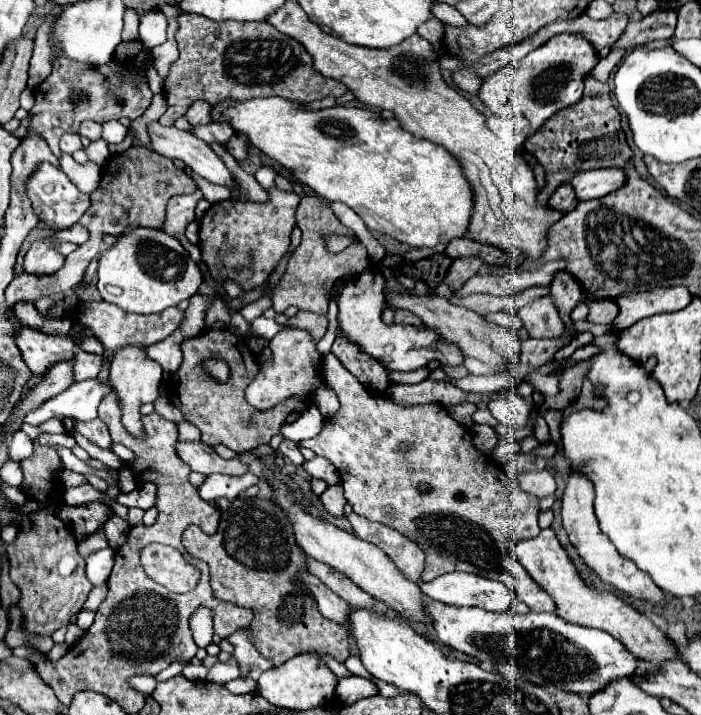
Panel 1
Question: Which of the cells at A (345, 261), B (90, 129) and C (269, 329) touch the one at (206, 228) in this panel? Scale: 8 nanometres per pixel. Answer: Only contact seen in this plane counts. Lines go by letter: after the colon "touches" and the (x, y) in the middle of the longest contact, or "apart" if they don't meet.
A: touches (296, 210)
B: apart
C: apart

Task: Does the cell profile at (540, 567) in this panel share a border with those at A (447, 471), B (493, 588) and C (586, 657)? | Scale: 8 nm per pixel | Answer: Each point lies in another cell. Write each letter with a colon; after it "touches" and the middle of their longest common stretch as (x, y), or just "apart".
A: touches (529, 574)
B: apart
C: touches (600, 629)

